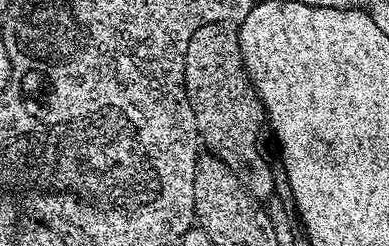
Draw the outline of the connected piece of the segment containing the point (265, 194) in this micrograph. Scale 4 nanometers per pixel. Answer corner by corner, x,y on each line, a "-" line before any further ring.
212,23
195,29
191,41
187,41
187,57
185,58
185,88
187,97
191,101
191,109
195,113
195,125
200,142
204,150
223,161
239,177
239,181
251,193
251,197
267,201
278,190
278,180
271,177
274,164
265,160
261,152
261,127
266,126
265,106
257,90
249,81
249,74
245,72
245,62
241,56
241,40
238,32
232,26
224,23

